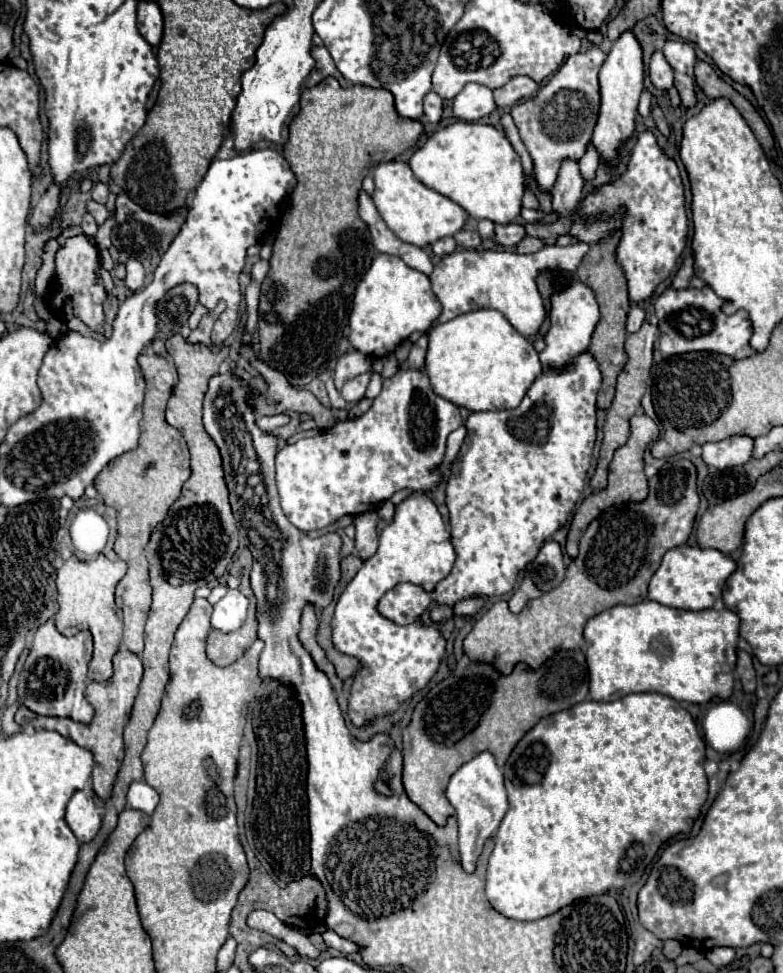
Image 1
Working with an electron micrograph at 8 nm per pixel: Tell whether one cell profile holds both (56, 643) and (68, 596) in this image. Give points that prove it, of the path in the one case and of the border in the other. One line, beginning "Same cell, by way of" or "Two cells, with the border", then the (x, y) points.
Two cells, with the border (53, 618), (56, 628), (67, 638), (76, 635), (82, 630), (89, 630), (91, 632), (93, 636), (93, 655), (87, 671), (89, 681)

